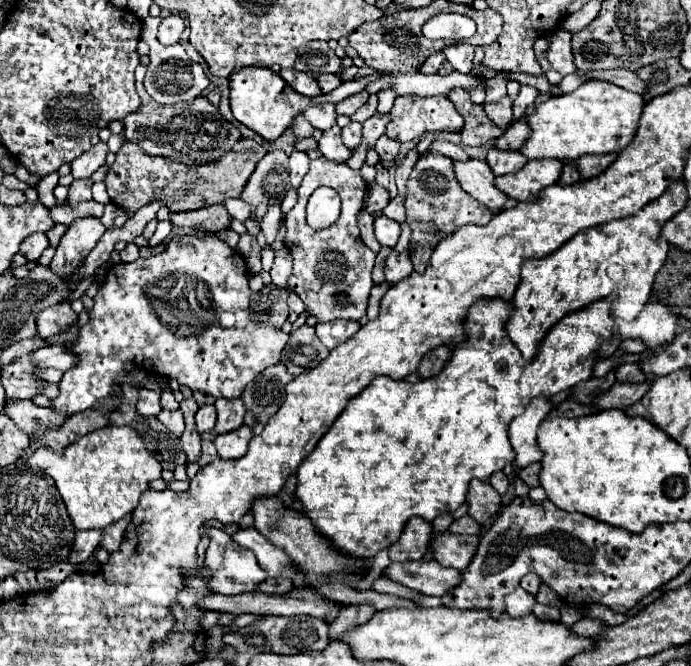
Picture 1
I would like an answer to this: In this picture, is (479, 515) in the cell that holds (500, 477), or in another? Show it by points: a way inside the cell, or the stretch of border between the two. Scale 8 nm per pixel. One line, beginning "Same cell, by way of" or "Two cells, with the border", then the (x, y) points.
Two cells, with the border (488, 481), (502, 496)

